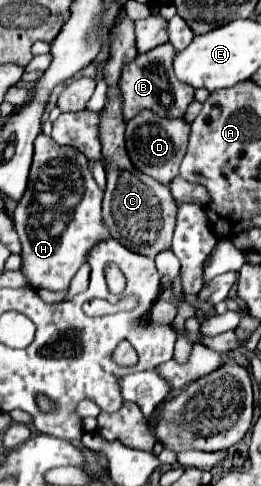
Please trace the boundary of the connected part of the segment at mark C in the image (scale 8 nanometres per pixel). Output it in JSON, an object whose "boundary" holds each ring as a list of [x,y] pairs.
{"boundary":[[[123,17],[121,23],[113,27],[111,57],[109,57],[109,63],[105,65],[105,75],[103,75],[103,79],[109,83],[109,93],[107,93],[109,99],[101,111],[101,143],[105,147],[105,159],[107,159],[103,223],[109,227],[111,237],[117,239],[121,245],[129,247],[139,255],[155,259],[161,251],[171,249],[171,239],[177,225],[177,203],[169,195],[169,187],[137,171],[133,163],[129,163],[129,157],[125,151],[125,139],[123,139],[125,125],[121,123],[121,103],[117,103],[117,75],[121,73],[121,67],[125,63],[135,59],[135,55],[137,55],[137,45],[135,45],[133,25],[131,25],[131,19]]]}

